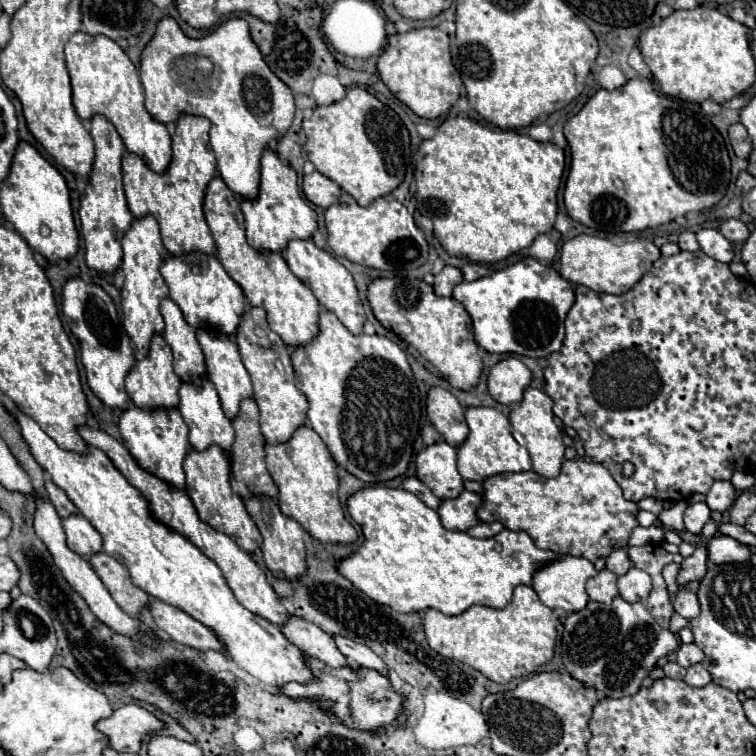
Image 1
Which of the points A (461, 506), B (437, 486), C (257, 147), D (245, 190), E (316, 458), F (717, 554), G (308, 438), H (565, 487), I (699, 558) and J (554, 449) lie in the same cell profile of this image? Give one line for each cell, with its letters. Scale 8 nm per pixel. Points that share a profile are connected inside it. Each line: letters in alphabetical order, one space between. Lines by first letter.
A
B
C D
E G
F
H
I
J

